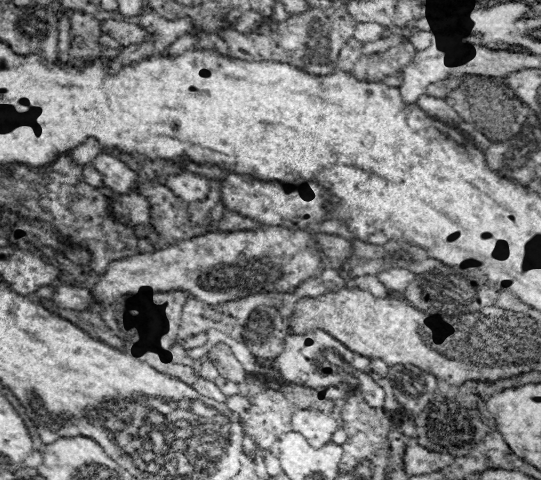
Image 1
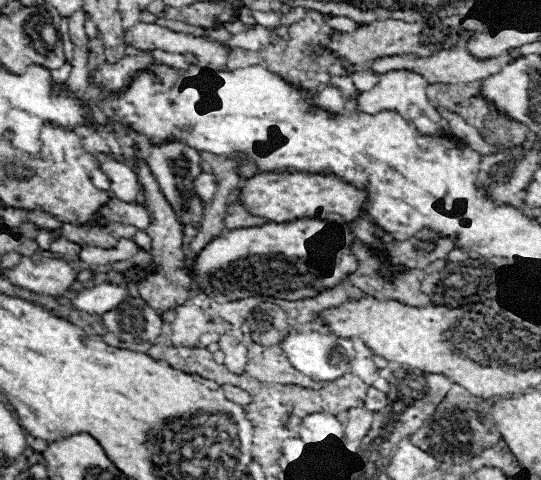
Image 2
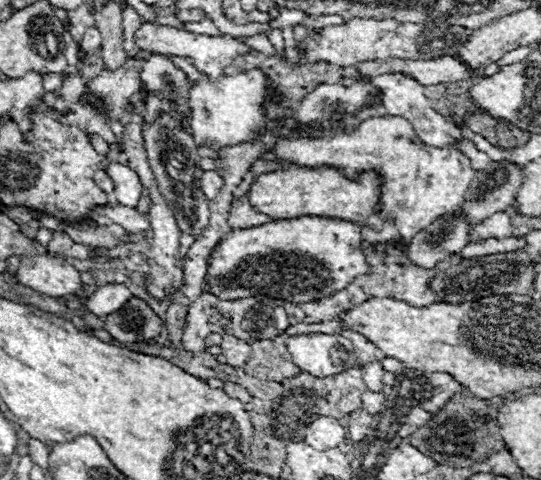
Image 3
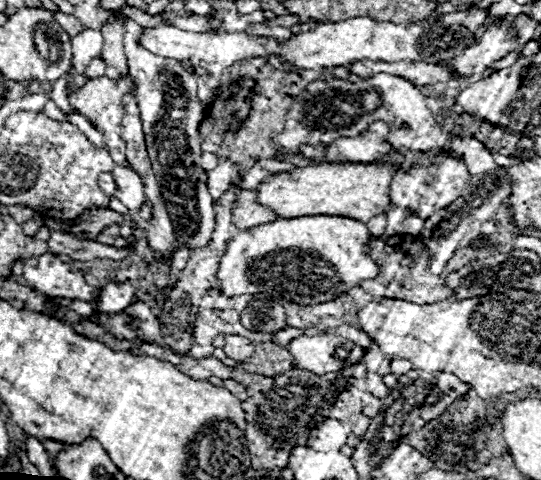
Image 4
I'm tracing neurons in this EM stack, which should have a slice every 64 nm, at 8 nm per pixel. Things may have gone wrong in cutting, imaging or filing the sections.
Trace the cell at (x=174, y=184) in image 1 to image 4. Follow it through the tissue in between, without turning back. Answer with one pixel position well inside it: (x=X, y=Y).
(x=220, y=179)

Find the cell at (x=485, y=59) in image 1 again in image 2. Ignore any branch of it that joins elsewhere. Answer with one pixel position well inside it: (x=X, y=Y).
(x=455, y=66)

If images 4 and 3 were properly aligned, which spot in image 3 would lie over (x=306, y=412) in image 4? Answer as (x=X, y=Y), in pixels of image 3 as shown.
(x=306, y=412)

